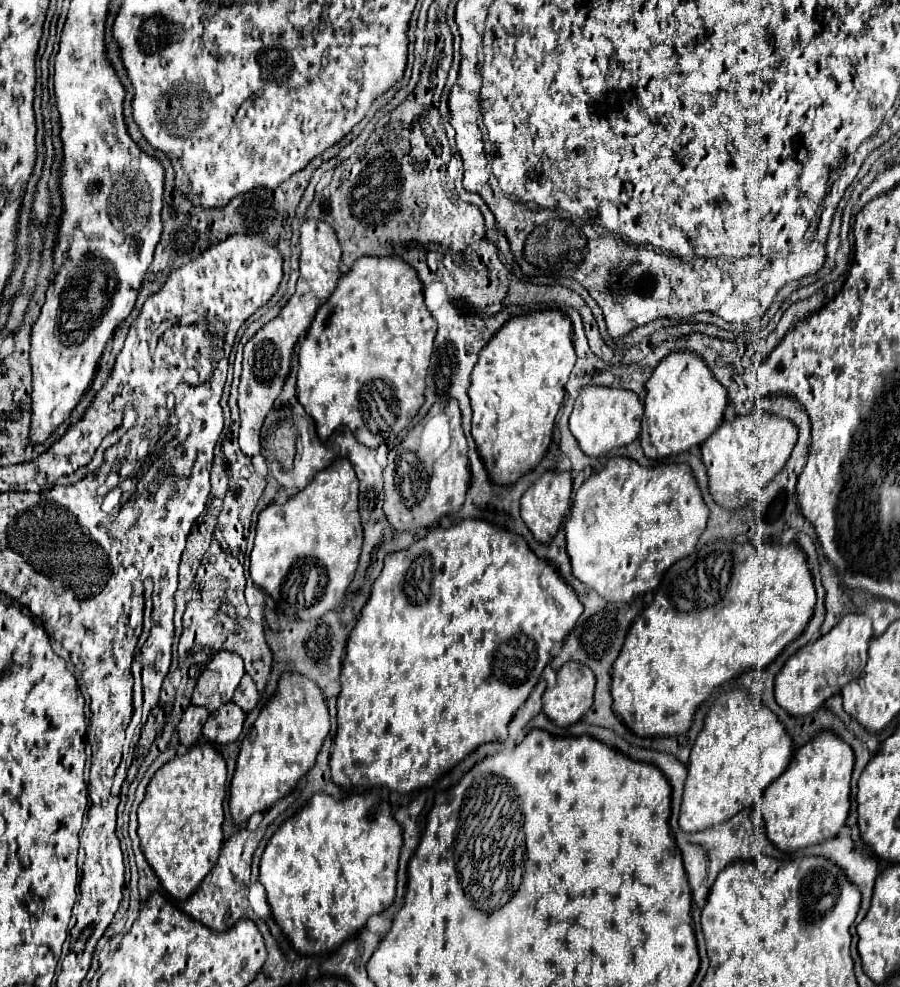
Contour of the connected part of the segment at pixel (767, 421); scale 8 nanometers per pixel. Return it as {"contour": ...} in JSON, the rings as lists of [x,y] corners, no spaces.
{"contour":[[[751,412],[733,420],[723,420],[701,446],[701,460],[709,474],[709,492],[713,500],[729,510],[747,504],[785,466],[795,442],[795,424],[769,412]]]}

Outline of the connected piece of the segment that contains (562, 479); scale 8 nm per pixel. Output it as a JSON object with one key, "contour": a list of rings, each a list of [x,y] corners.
{"contour":[[[557,470],[545,472],[541,478],[537,478],[535,484],[531,484],[525,490],[525,494],[521,496],[521,518],[537,542],[547,544],[557,534],[563,516],[571,506],[569,496],[571,496],[571,472],[557,472]]]}

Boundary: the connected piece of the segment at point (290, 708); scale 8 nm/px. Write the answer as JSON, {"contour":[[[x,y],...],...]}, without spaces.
{"contour":[[[285,672],[279,678],[273,698],[263,706],[253,724],[251,738],[241,742],[237,768],[229,790],[229,810],[235,824],[247,822],[255,812],[265,812],[295,788],[297,780],[315,764],[315,756],[329,732],[325,696],[313,680],[303,674]]]}

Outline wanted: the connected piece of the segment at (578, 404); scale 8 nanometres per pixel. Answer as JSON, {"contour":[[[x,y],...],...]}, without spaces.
{"contour":[[[587,386],[583,392],[579,392],[575,400],[569,418],[569,428],[587,456],[599,456],[609,452],[611,448],[631,444],[641,432],[641,420],[643,420],[643,402],[635,392],[607,386]]]}

